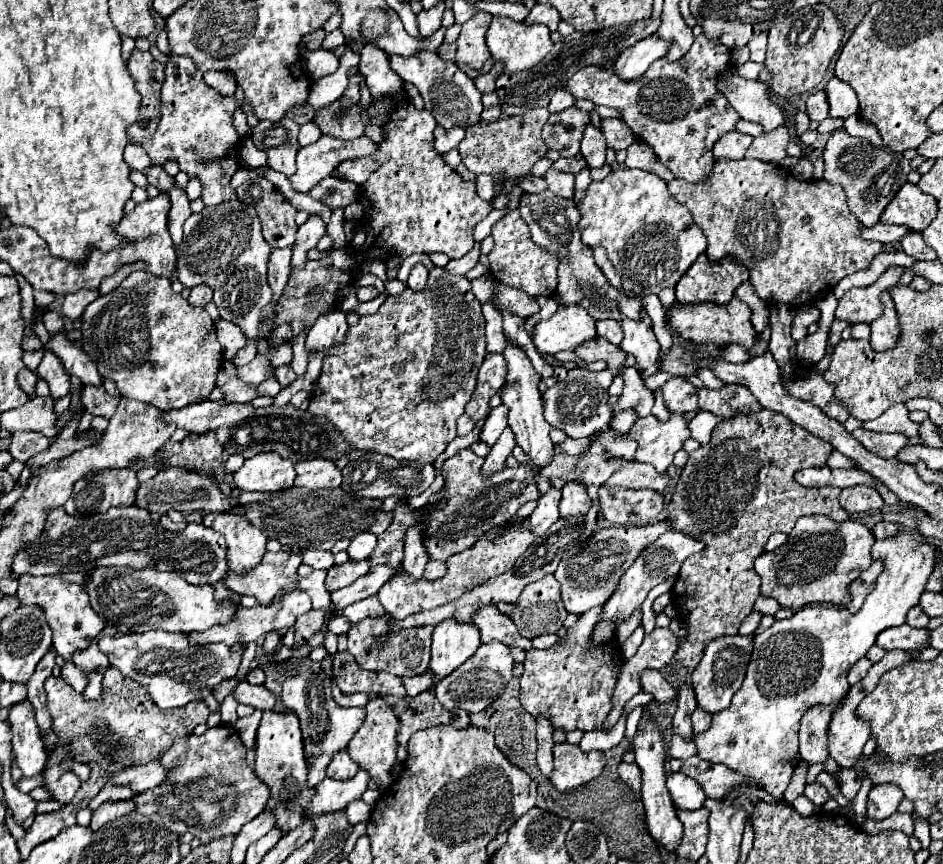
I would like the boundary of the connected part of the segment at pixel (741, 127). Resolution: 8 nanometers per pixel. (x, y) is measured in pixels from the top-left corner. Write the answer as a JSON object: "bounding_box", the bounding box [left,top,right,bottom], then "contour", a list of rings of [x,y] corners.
{"bounding_box":[736,120,764,136],"contour":[[[738,120],[736,122],[736,132],[742,132],[742,134],[750,134],[750,136],[760,136],[764,134],[764,130],[760,126],[756,126],[754,122],[748,122],[748,120]]]}

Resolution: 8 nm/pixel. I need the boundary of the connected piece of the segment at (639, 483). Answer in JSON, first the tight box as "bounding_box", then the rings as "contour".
{"bounding_box":[604,458,668,492],"contour":[[[618,458],[622,464],[618,472],[604,486],[624,486],[624,488],[650,488],[656,492],[664,492],[668,486],[668,474],[658,474],[650,464],[630,464]]]}

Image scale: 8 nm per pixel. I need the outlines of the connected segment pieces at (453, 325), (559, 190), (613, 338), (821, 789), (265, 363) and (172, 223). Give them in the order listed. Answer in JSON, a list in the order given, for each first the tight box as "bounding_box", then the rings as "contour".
[{"bounding_box":[308,268,486,462],"contour":[[[434,268],[428,276],[426,288],[420,292],[412,292],[412,290],[404,290],[398,296],[388,296],[384,300],[384,304],[378,308],[376,314],[370,316],[362,316],[360,322],[356,326],[350,326],[346,332],[344,342],[332,346],[332,350],[324,356],[324,366],[322,366],[322,374],[318,378],[318,382],[314,384],[314,398],[308,406],[308,412],[314,416],[324,416],[328,418],[342,434],[344,438],[358,450],[372,450],[372,452],[380,452],[386,456],[392,456],[396,460],[414,460],[414,462],[434,462],[444,450],[446,446],[456,438],[456,420],[458,416],[464,414],[464,406],[468,404],[472,390],[476,388],[476,374],[478,368],[486,356],[486,340],[484,340],[484,316],[482,316],[482,304],[476,300],[476,296],[470,290],[470,282],[466,276],[456,276],[450,274],[446,268]]]},{"bounding_box":[544,168,574,198],"contour":[[[550,168],[544,174],[544,180],[546,180],[548,190],[552,190],[554,194],[558,194],[562,198],[572,198],[574,196],[574,176],[572,174],[564,174],[564,172],[558,172],[558,170]]]},{"bounding_box":[596,320,622,346],"contour":[[[598,320],[596,332],[598,332],[598,336],[608,338],[614,346],[620,346],[620,342],[622,342],[622,330],[616,320]]]},{"bounding_box":[804,782,830,806],"contour":[[[818,782],[808,784],[808,786],[806,786],[806,790],[804,790],[804,796],[806,796],[806,798],[810,798],[816,806],[822,806],[824,802],[828,802],[828,800],[830,800],[830,794],[828,794],[826,786],[822,786],[822,784],[818,784]]]},{"bounding_box":[236,354,272,386],"contour":[[[258,354],[248,366],[244,366],[244,370],[238,368],[236,372],[238,372],[240,380],[244,380],[244,382],[248,382],[252,386],[258,386],[270,376],[270,368],[272,368],[270,356],[268,354]]]},{"bounding_box":[166,188,192,246],"contour":[[[170,188],[166,194],[170,196],[170,202],[172,202],[172,208],[168,212],[168,230],[174,238],[174,244],[178,246],[182,242],[184,222],[192,212],[190,212],[186,192],[182,188]]]}]

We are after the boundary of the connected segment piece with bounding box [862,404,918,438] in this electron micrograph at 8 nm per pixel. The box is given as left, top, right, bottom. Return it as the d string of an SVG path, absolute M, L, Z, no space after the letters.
M896 404L884 414L880 414L880 418L864 422L862 428L874 432L902 432L908 434L910 438L918 436L918 424L908 418L908 408L904 404Z

